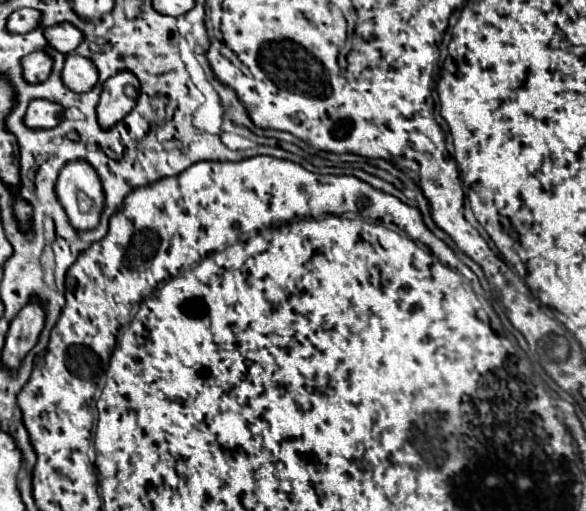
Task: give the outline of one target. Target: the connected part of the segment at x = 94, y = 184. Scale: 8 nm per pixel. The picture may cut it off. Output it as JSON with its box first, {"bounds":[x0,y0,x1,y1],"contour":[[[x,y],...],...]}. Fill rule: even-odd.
{"bounds":[55,160,105,230],"contour":[[[85,160],[69,162],[59,172],[55,192],[57,192],[59,202],[63,204],[67,216],[69,216],[69,220],[75,228],[91,230],[99,224],[99,218],[101,218],[103,206],[105,206],[105,192],[103,192],[103,184],[101,184],[97,170],[89,162],[85,162]],[[77,190],[83,190],[95,202],[93,210],[87,216],[81,214],[79,208],[77,208],[77,198],[75,198]]]}

